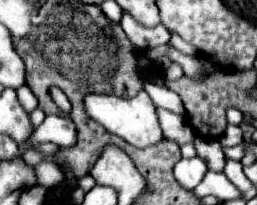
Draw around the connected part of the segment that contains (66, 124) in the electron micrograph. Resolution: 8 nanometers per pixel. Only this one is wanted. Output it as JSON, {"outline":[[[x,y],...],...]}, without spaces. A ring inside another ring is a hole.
{"outline":[[[46,116],[44,122],[34,130],[30,142],[24,146],[32,148],[42,142],[60,142],[62,148],[76,144],[76,126],[68,116]]]}

